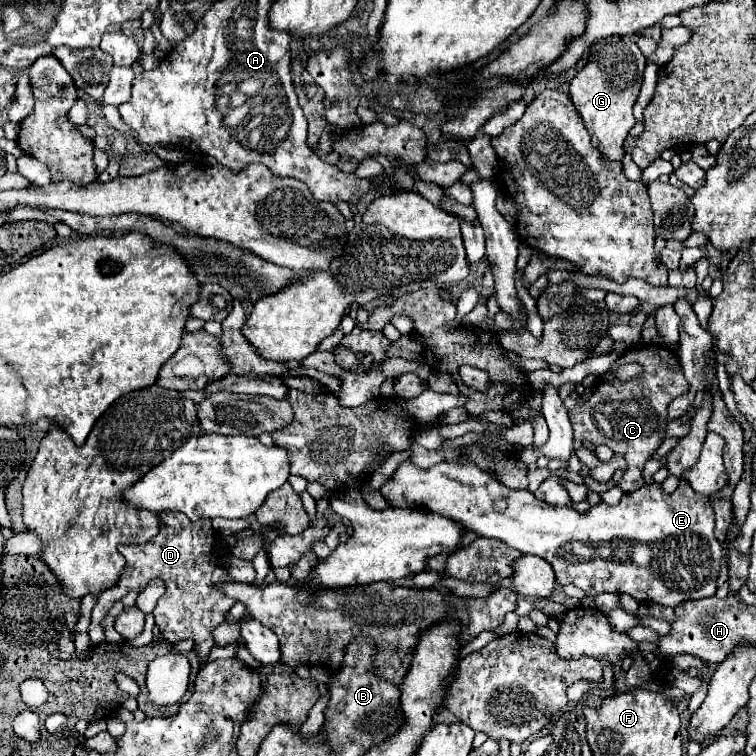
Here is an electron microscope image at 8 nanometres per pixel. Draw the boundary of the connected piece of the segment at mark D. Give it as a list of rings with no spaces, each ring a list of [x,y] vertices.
[[[164,511],[162,513],[162,525],[160,533],[152,537],[146,543],[136,545],[124,545],[120,553],[126,559],[126,567],[116,583],[116,587],[110,587],[98,597],[98,603],[92,611],[92,625],[90,625],[90,643],[98,645],[104,641],[104,629],[102,621],[114,601],[120,601],[126,593],[142,592],[149,580],[160,577],[166,583],[166,593],[158,599],[156,609],[152,611],[156,617],[156,625],[164,631],[164,637],[168,641],[182,641],[194,637],[196,641],[204,641],[204,649],[198,649],[198,655],[206,659],[210,649],[214,647],[212,631],[216,625],[220,625],[230,611],[230,607],[236,603],[234,599],[222,595],[216,591],[216,585],[222,581],[230,581],[226,571],[220,565],[220,559],[216,559],[216,531],[212,529],[210,521],[204,519],[200,523],[190,521],[186,515],[180,515],[178,511]]]

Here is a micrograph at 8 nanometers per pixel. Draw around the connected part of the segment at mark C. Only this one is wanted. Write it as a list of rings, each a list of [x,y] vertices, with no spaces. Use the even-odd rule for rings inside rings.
[[[646,343],[644,347],[636,349],[636,351],[630,351],[628,355],[624,357],[630,357],[630,363],[638,363],[642,365],[642,375],[636,377],[636,379],[630,379],[630,381],[618,381],[618,379],[598,379],[596,385],[594,385],[594,391],[592,391],[592,399],[588,403],[584,403],[582,407],[574,407],[570,409],[570,423],[574,427],[574,437],[576,439],[588,439],[592,441],[594,445],[608,445],[612,451],[620,453],[622,457],[626,457],[626,463],[628,463],[628,469],[626,469],[626,475],[622,477],[617,486],[622,487],[624,492],[633,492],[636,489],[640,489],[644,485],[644,479],[642,479],[642,469],[644,469],[644,463],[650,459],[650,455],[658,449],[658,445],[662,443],[664,439],[664,433],[666,433],[666,415],[668,415],[668,403],[684,393],[688,393],[688,381],[684,379],[684,373],[682,373],[682,367],[678,363],[678,355],[674,351],[670,351],[668,347],[664,345],[658,345],[658,343]]]

